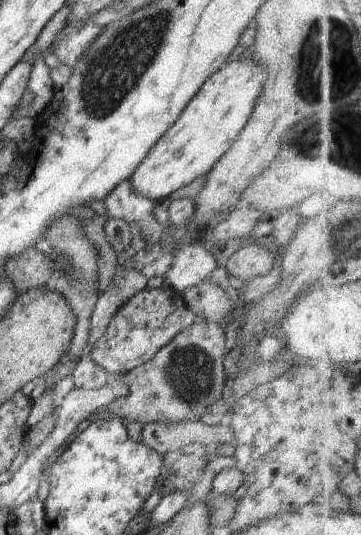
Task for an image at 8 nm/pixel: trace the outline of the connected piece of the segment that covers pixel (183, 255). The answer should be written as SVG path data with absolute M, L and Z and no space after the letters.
M176 241L174 263L164 275L163 283L179 292L202 283L216 268L216 259L202 242L184 245Z

